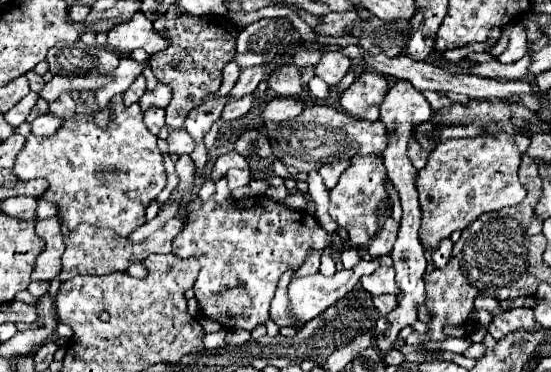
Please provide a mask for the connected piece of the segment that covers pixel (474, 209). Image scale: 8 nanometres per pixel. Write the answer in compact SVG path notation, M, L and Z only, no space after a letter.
M498 133L498 137L466 137L466 139L448 139L442 141L428 159L428 167L418 171L416 191L422 203L422 213L426 221L422 221L422 245L426 251L436 251L442 239L448 239L454 231L464 229L482 213L490 213L502 207L518 205L526 197L526 189L518 181L520 167L520 151L514 139L508 133Z

